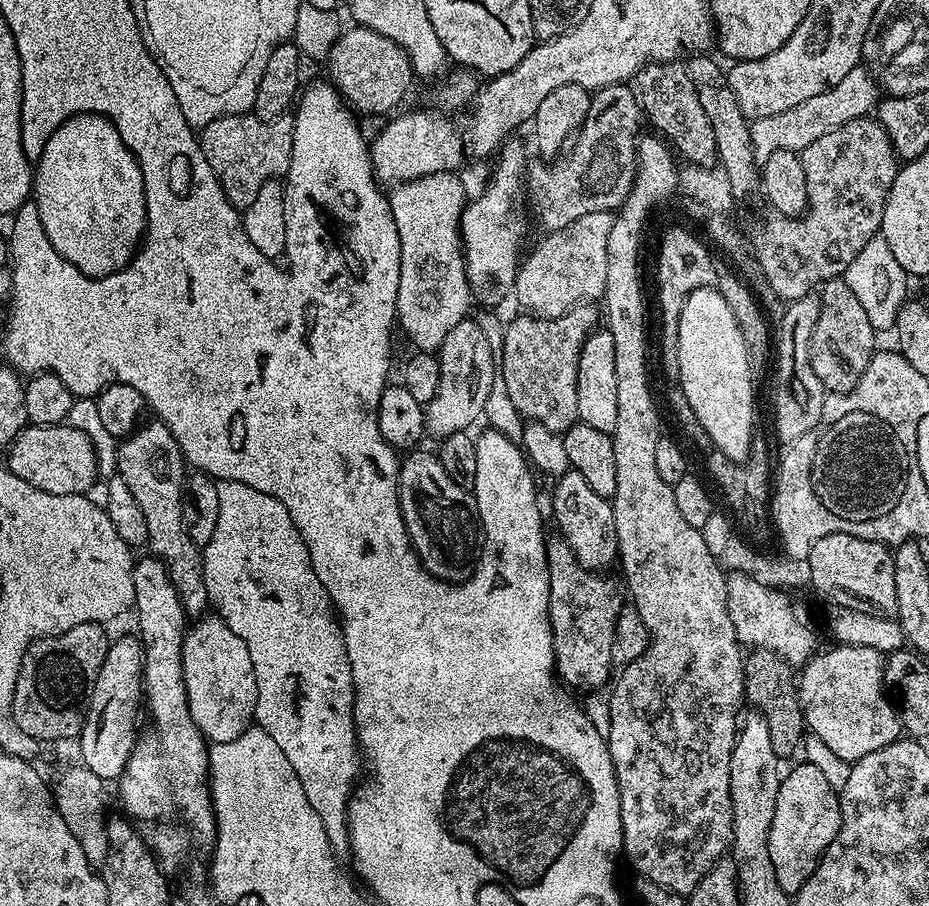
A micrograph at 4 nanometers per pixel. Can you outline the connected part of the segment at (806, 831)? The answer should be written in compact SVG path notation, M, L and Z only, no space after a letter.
M816 764L789 767L778 790L778 806L770 826L770 858L785 890L799 889L824 851L840 832L840 798L828 776Z

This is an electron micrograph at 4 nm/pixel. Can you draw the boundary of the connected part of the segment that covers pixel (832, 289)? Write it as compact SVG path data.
M844 279L825 280L818 295L820 313L810 342L810 366L814 366L825 393L848 392L862 378L872 353L877 351L878 332Z

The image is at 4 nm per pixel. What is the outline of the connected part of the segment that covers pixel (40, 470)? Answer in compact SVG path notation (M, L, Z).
M62 423L54 426L33 424L23 428L7 449L7 468L22 478L22 482L30 482L30 486L46 494L83 496L91 493L96 480L96 448L82 429L68 427L67 423Z

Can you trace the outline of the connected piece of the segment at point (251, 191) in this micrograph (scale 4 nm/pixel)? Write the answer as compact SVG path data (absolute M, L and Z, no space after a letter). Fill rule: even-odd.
M255 114L243 116L223 116L199 129L198 139L210 170L218 178L228 201L238 210L249 208L262 186L268 180L284 178L288 175L292 157L292 133L275 132L273 125L259 120Z

